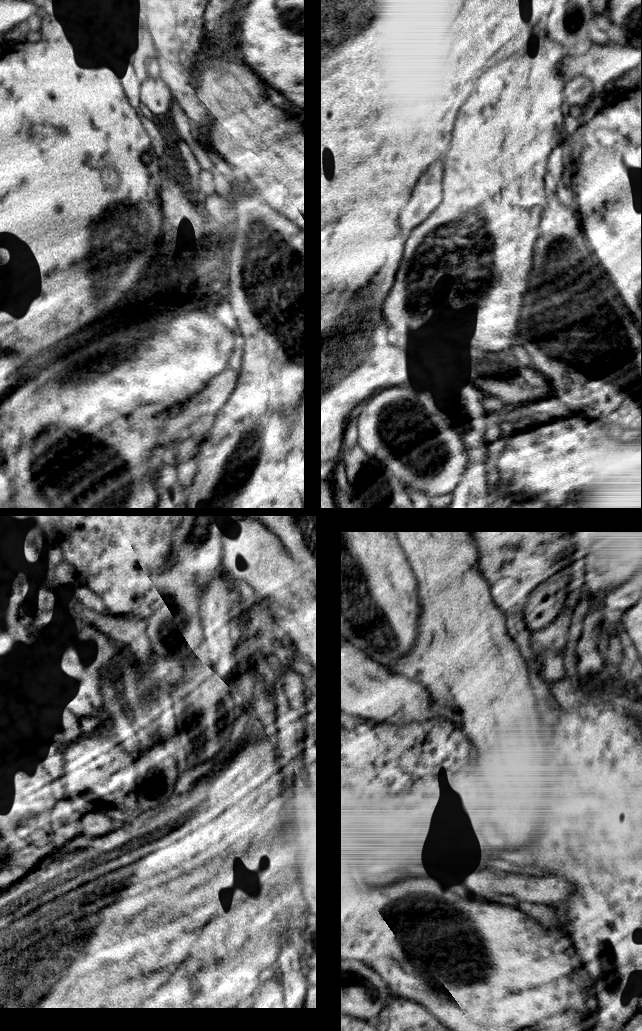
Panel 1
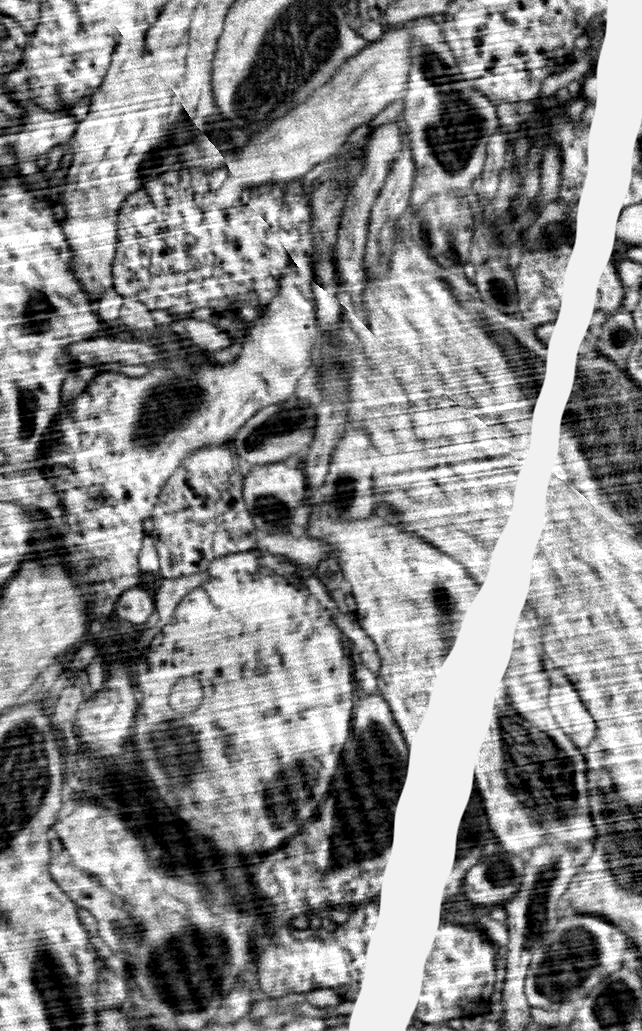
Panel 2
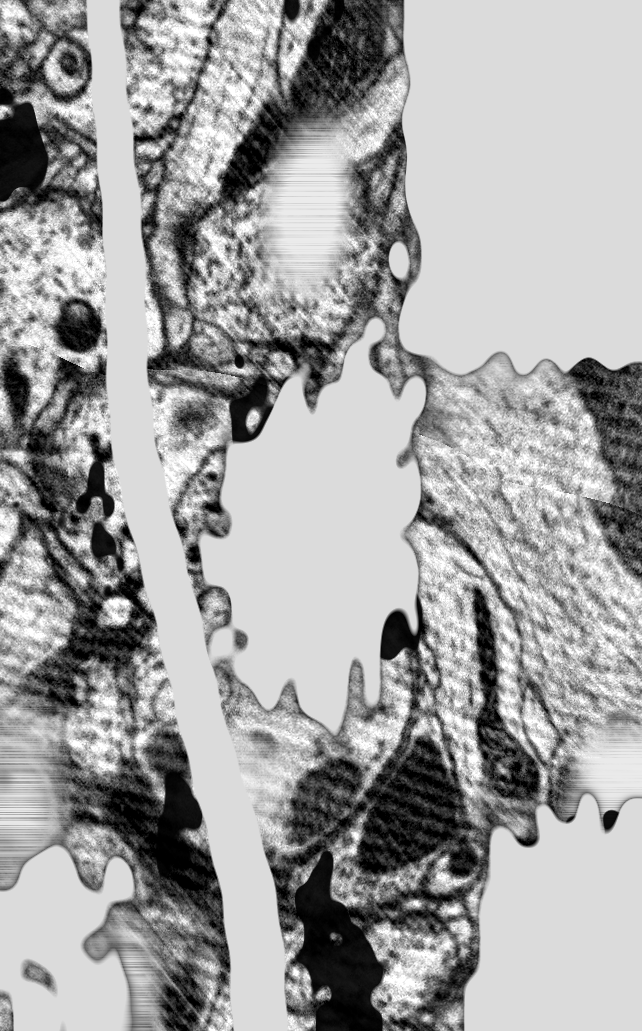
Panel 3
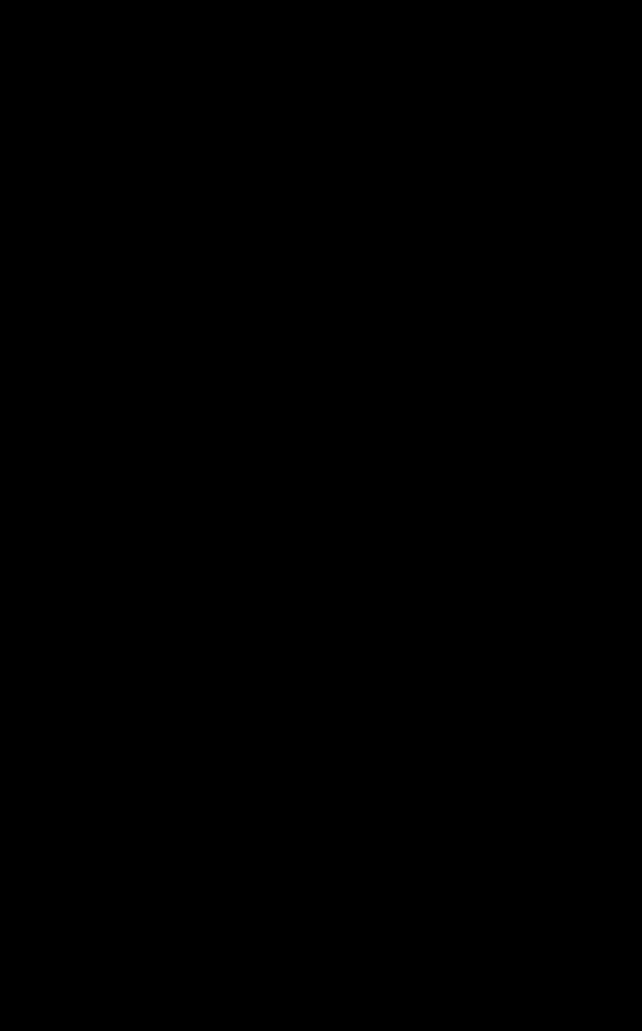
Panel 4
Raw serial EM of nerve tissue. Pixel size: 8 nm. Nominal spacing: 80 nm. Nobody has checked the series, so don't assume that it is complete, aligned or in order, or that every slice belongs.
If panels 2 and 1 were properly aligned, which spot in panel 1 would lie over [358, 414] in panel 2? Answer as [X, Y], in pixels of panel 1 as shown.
[262, 943]

